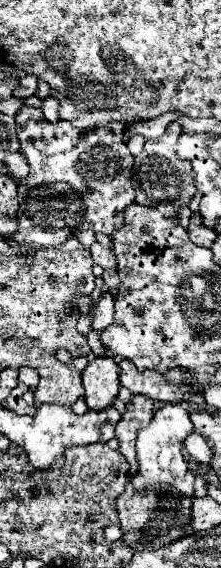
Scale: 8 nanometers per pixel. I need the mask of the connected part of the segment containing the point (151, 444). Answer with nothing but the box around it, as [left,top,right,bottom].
[134,403,192,491]

